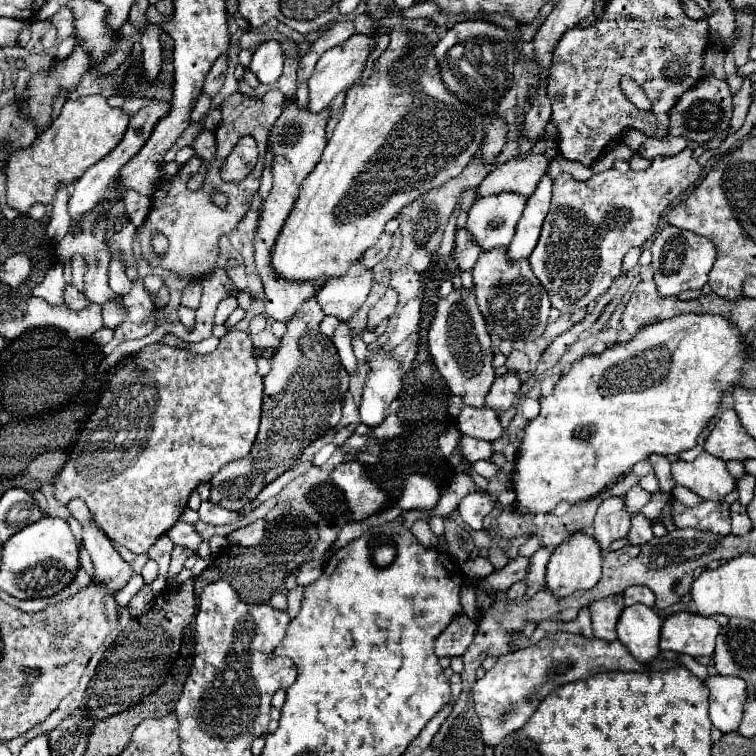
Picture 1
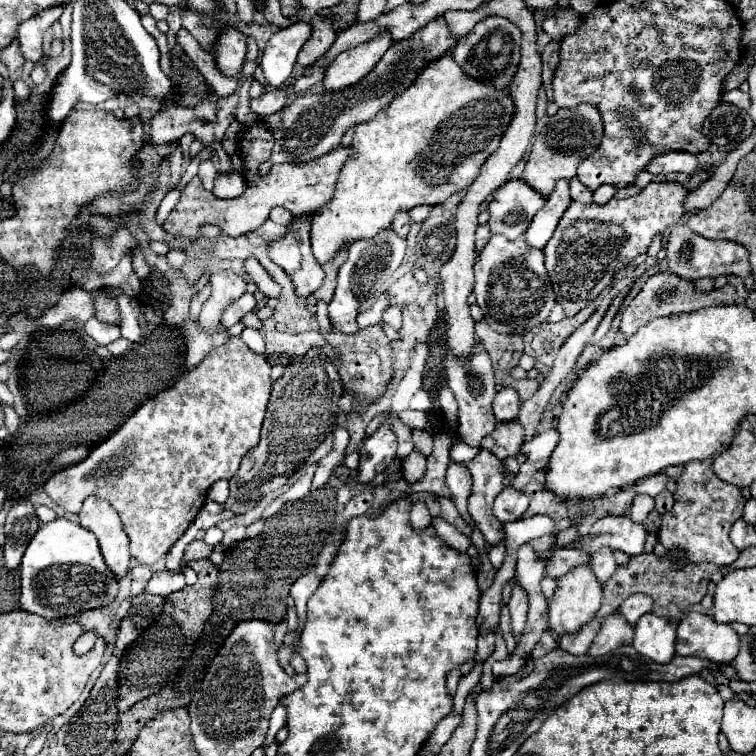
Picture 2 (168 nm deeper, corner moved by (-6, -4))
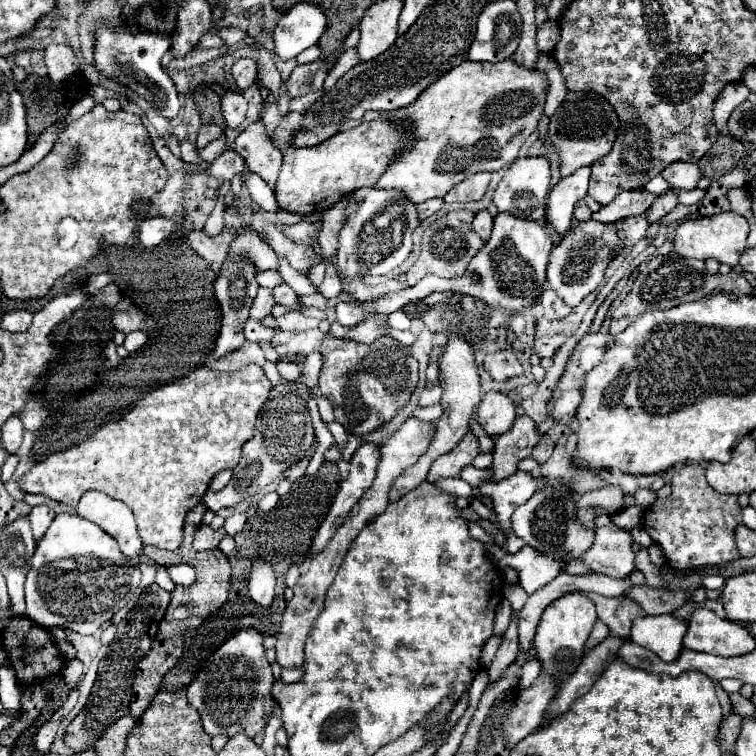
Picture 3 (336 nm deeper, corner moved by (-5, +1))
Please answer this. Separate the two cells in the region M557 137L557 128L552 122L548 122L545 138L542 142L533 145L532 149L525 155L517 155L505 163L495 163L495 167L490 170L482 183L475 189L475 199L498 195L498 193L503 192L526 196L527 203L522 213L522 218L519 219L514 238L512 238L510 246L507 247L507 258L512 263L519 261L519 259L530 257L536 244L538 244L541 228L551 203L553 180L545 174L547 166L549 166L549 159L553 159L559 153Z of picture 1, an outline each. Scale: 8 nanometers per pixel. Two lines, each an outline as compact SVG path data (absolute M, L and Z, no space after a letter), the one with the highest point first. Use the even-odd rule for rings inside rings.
M548 122L545 138L542 142L533 145L532 149L525 155L517 155L505 163L495 163L495 167L490 170L486 177L484 177L482 183L475 189L475 199L481 199L489 195L498 195L498 193L503 192L517 193L517 195L523 195L526 196L526 198L532 196L541 177L546 174L549 159L553 159L553 157L559 153L557 137L557 128L555 128L552 122Z
M543 175L534 194L527 198L527 203L519 219L514 238L507 247L507 258L512 263L530 257L538 244L541 228L548 214L552 197L553 180Z

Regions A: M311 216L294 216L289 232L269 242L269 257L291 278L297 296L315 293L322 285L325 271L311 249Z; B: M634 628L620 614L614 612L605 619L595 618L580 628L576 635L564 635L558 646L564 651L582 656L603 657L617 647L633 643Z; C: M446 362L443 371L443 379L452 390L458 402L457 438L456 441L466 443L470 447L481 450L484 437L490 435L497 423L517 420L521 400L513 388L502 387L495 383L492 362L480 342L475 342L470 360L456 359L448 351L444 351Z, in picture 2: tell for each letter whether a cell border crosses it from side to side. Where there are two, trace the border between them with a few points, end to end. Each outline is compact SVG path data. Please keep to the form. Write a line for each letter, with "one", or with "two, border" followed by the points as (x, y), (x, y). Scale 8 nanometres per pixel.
A: one
B: two, border (602, 619), (600, 627), (587, 651), (588, 653)
C: two, border (498, 386), (491, 402), (494, 418), (498, 422)

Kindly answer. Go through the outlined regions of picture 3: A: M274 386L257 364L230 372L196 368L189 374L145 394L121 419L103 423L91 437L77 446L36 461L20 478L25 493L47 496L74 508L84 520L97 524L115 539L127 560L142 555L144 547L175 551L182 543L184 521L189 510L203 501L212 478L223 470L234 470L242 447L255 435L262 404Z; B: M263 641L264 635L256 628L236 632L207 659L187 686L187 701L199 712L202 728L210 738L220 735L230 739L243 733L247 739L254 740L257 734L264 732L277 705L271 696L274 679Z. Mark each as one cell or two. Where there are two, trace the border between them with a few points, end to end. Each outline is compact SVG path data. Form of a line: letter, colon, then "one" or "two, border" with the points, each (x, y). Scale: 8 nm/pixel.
A: two, border (75, 509), (80, 496), (89, 489), (97, 489), (119, 499), (131, 511), (143, 547)
B: one

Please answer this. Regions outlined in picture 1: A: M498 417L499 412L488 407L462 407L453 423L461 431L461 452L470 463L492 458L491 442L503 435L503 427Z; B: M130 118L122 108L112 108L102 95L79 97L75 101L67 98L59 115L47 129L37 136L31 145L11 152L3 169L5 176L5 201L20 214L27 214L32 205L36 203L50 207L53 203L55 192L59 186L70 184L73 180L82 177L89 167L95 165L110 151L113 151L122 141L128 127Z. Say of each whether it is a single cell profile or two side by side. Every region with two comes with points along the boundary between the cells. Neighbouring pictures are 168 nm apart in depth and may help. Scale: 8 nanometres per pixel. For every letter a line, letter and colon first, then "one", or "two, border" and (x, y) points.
A: two, border (461, 434), (468, 434), (471, 437), (481, 438), (490, 442)
B: one

